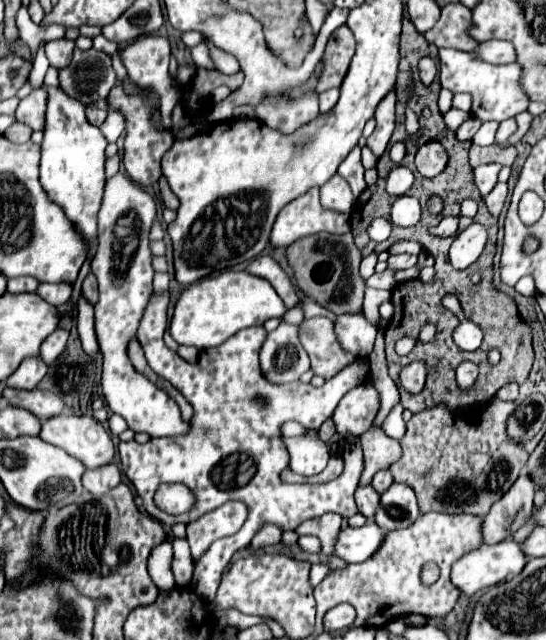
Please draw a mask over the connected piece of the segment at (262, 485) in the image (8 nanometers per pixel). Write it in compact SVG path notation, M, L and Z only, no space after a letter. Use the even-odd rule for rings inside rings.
M153 291L149 305L141 317L137 339L145 351L151 369L167 379L171 385L175 385L193 405L193 431L185 437L149 439L145 445L139 445L137 441L121 441L117 449L121 455L121 469L135 485L137 495L143 499L147 515L165 525L189 525L197 521L197 517L203 517L205 513L231 499L239 499L249 507L249 519L245 521L241 531L231 537L217 539L195 561L191 587L201 599L211 601L233 553L247 547L253 535L263 525L269 523L285 529L295 529L303 521L321 515L323 491L319 485L287 485L279 479L279 473L289 463L289 455L279 439L279 427L285 421L299 421L309 429L319 429L323 415L333 415L341 397L367 379L369 359L355 359L335 377L325 381L323 387L303 385L299 381L273 385L263 377L257 357L267 331L261 327L249 327L237 331L229 341L225 341L225 345L219 345L217 349L203 349L197 363L187 363L177 353L169 351L163 343L163 333L167 327L167 305L169 295ZM257 395L265 397L267 405L253 403L253 397ZM161 483L185 483L195 493L197 505L189 513L177 517L159 511L153 505L153 493Z

